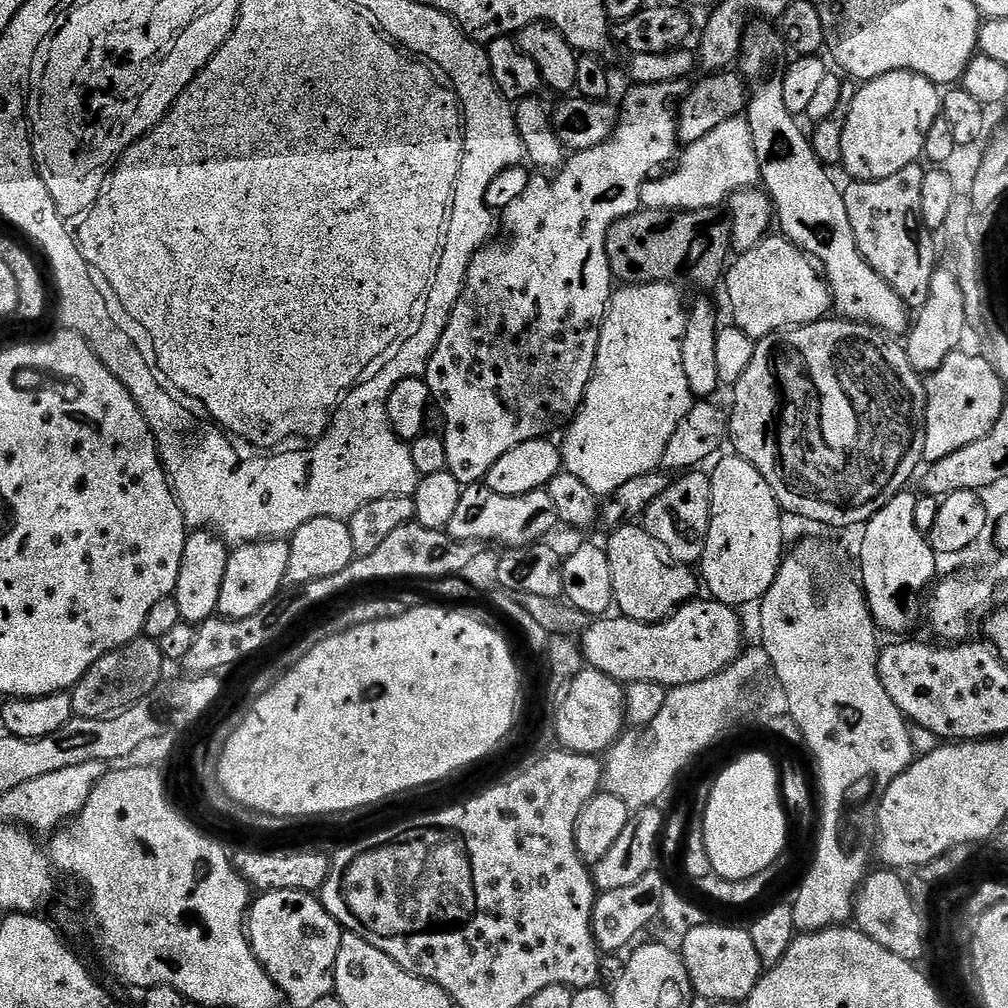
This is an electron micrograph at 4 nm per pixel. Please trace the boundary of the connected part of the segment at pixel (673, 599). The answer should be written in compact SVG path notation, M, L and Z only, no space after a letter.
M635 523L625 524L609 536L612 537L609 538L608 544L606 543L606 551L610 562L612 599L615 607L620 607L619 615L623 619L656 624L660 620L667 620L673 612L697 595L697 573L691 567L665 562L656 541L643 527Z

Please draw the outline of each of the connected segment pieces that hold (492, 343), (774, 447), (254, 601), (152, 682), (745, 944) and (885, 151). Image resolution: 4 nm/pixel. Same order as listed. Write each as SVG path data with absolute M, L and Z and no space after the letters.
M671 80L661 84L637 84L629 89L624 96L624 101L619 101L616 128L612 132L612 137L590 150L571 153L565 159L563 167L551 177L553 180L547 180L549 178L547 175L536 174L536 177L521 190L520 196L514 197L504 208L504 232L512 237L502 241L501 244L489 242L472 256L462 294L446 322L446 330L442 330L442 338L438 338L438 346L434 346L434 354L429 358L428 368L422 377L428 384L432 404L440 407L440 412L444 415L442 435L448 463L446 471L461 486L481 483L487 477L490 466L494 466L494 462L498 462L502 454L514 450L514 446L522 446L522 442L547 437L551 428L563 429L584 403L588 383L596 372L600 327L603 326L604 317L608 314L608 305L612 303L614 291L614 277L610 270L610 262L606 258L606 234L614 222L626 218L641 207L640 195L650 177L656 172L655 168L662 167L672 155L673 157L677 155L676 107L690 91L689 85L684 80Z
M825 318L816 320L812 324L801 324L784 329L783 332L772 332L768 336L756 341L754 359L746 374L734 385L736 397L732 400L732 416L727 417L726 432L730 437L730 444L734 447L735 455L746 458L770 482L770 490L774 490L774 498L780 503L785 513L793 512L804 520L813 520L816 524L829 524L832 528L852 528L868 523L875 512L882 510L890 498L905 491L909 487L908 479L917 472L924 460L924 395L925 381L921 373L910 366L908 349L900 344L895 335L871 324L859 324L857 320L843 318Z
M287 539L259 540L233 547L226 562L226 578L222 578L222 595L218 597L219 615L230 620L242 620L257 614L285 587L286 566L290 566Z
M139 636L126 646L115 648L106 653L82 678L70 689L72 697L73 717L106 718L117 716L122 710L142 702L146 694L150 694L162 683L160 676L164 672L166 661L159 643L149 640L147 636Z
M709 922L698 926L698 930L690 930L690 934L682 937L681 944L684 945L679 945L678 951L684 958L695 995L713 1002L747 1001L762 975L758 950L754 950L752 934L747 927L723 928L720 924Z
M891 72L861 83L852 96L852 105L842 130L842 168L852 175L853 181L881 180L906 170L906 166L917 163L924 156L926 134L930 126L942 115L942 92L937 85L930 83L922 74L913 72Z

